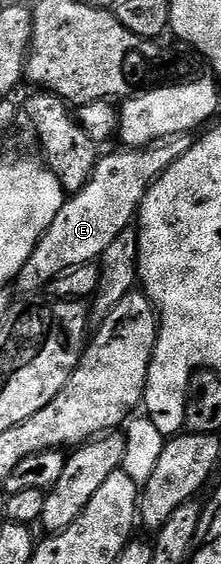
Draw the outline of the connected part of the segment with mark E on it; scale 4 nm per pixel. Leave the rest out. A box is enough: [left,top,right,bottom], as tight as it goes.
[16,134,193,292]

